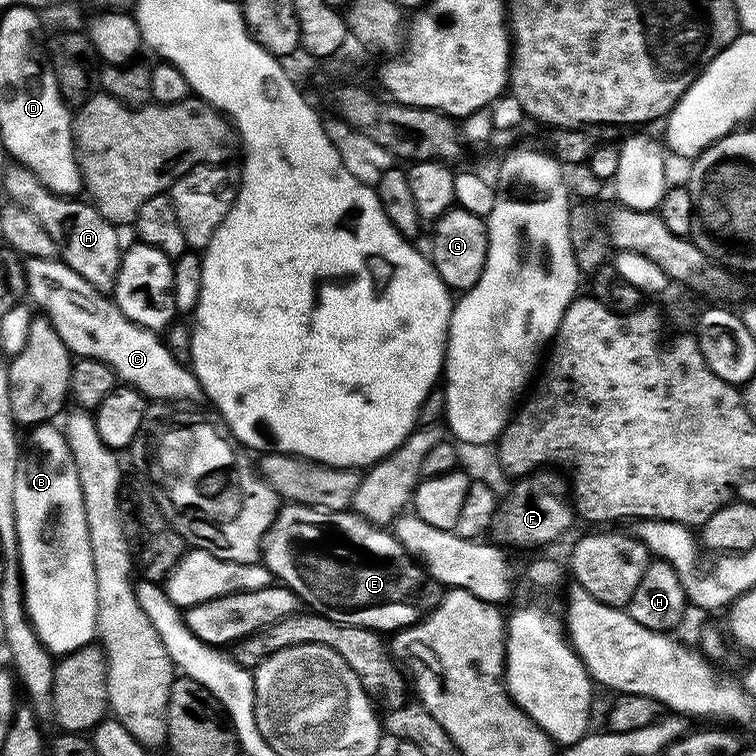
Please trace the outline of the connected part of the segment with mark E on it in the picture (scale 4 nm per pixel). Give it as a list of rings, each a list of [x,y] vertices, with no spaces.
[[[285,503],[264,535],[262,563],[283,587],[300,597],[311,611],[330,618],[336,624],[370,628],[381,634],[395,634],[401,628],[416,624],[438,599],[436,581],[396,541],[395,535],[383,527],[369,524],[350,510],[326,512],[322,508]]]

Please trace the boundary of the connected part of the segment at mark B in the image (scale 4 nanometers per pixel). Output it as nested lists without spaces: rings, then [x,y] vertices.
[[[51,423],[35,425],[29,431],[32,433],[28,440],[26,436],[26,447],[14,478],[14,518],[20,578],[24,581],[24,609],[28,611],[28,620],[40,641],[53,657],[59,658],[97,639],[98,586],[94,578],[94,558],[90,550],[90,534],[86,526],[78,470],[63,431],[59,427],[52,427]]]

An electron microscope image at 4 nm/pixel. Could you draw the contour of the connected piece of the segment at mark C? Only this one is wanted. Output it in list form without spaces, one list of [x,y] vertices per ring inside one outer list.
[[[28,258],[23,261],[23,268],[27,299],[48,317],[73,357],[97,360],[110,366],[121,385],[137,388],[148,402],[201,399],[200,380],[191,367],[177,362],[157,333],[130,322],[130,318],[118,310],[111,295],[90,286],[82,274],[70,270],[59,258]]]

